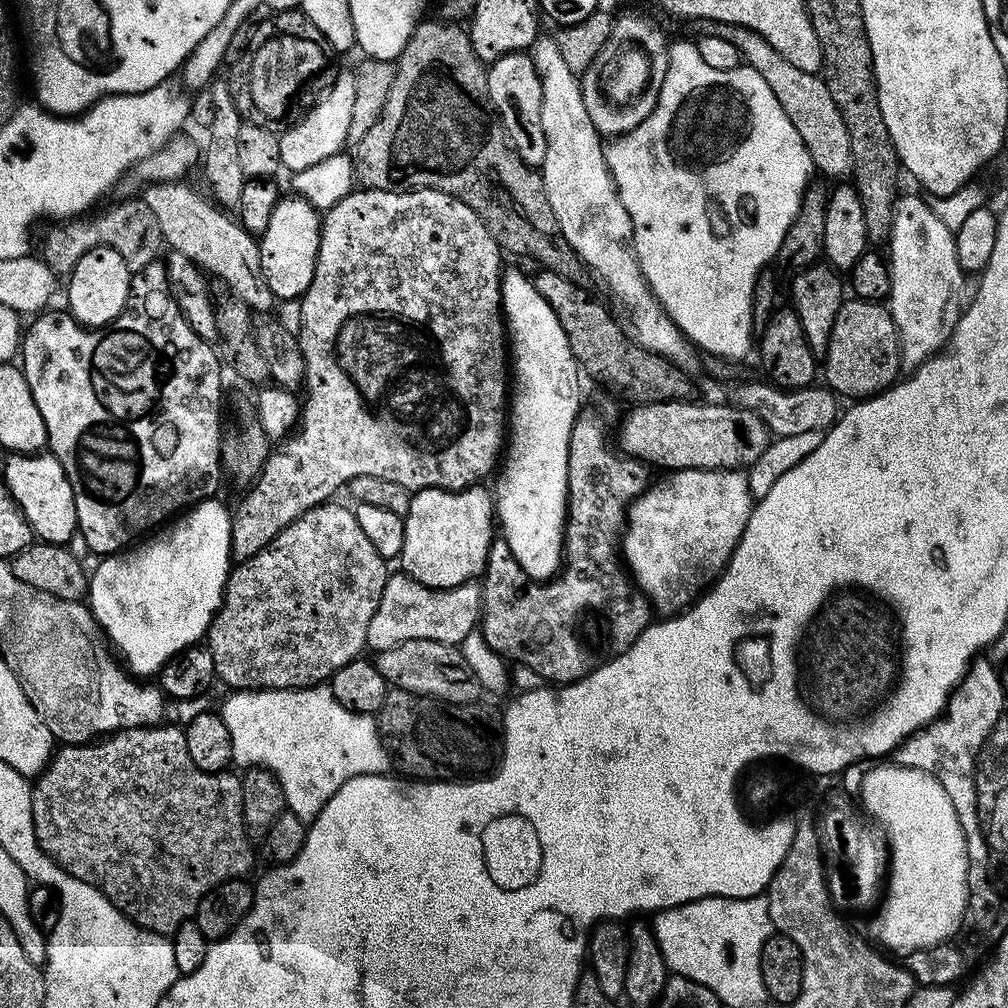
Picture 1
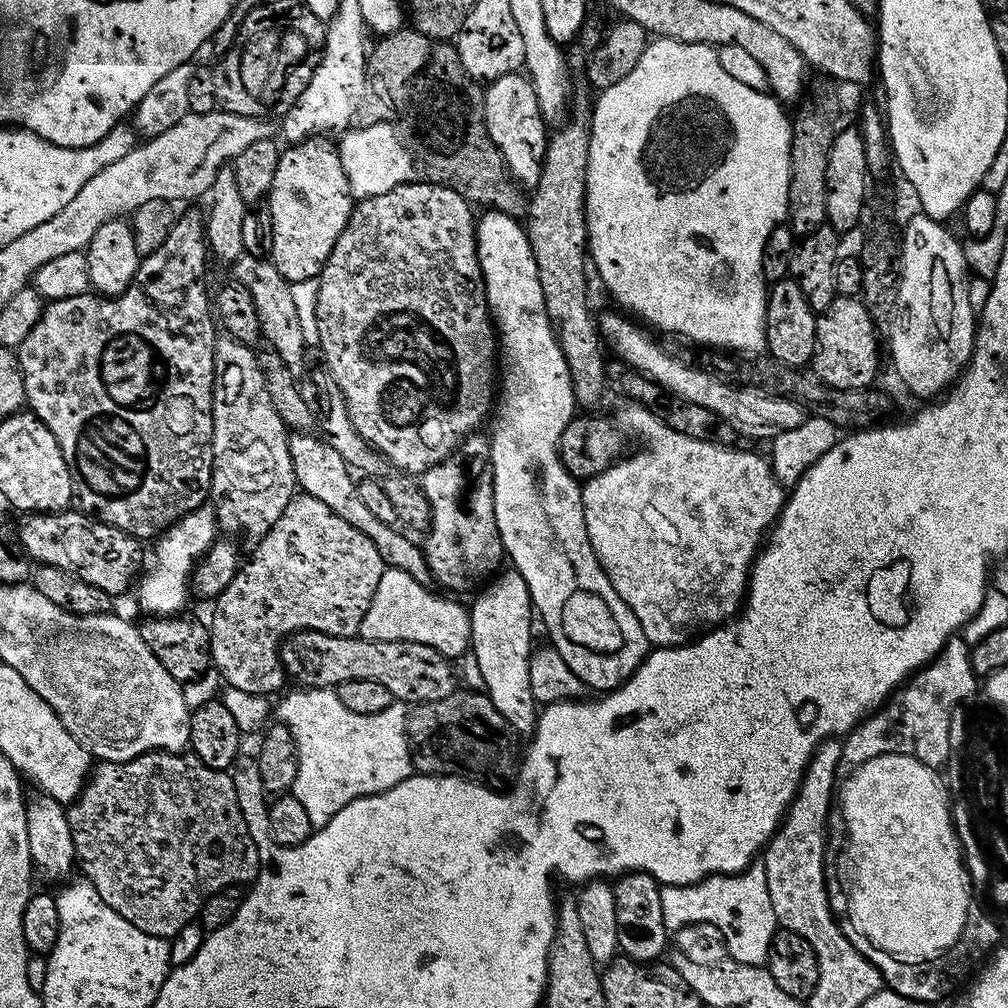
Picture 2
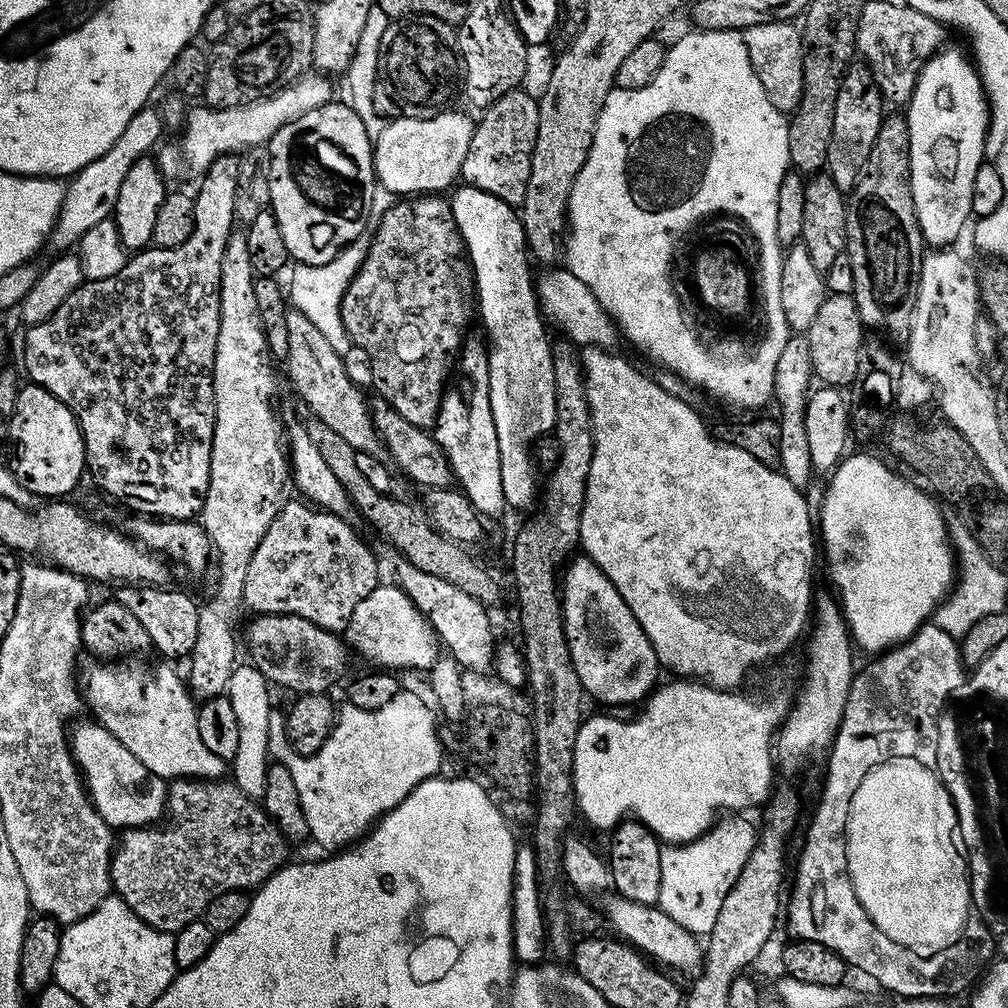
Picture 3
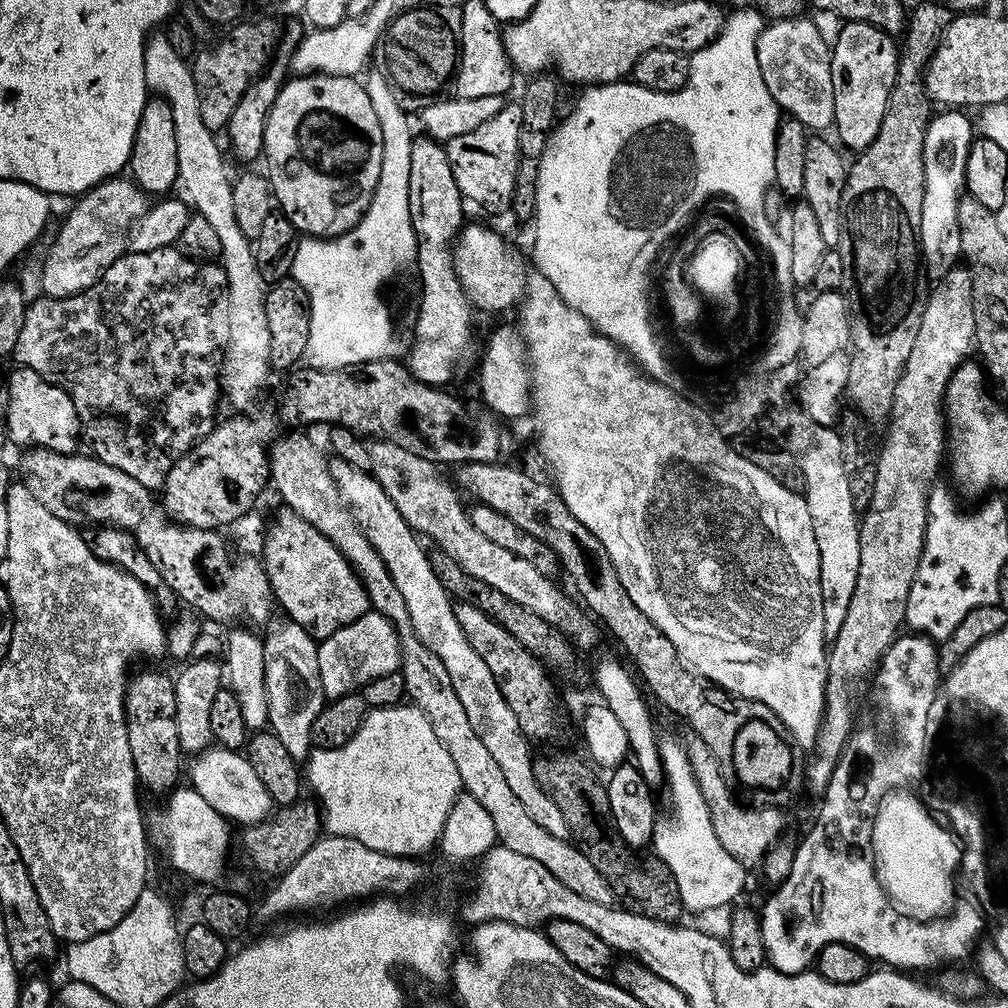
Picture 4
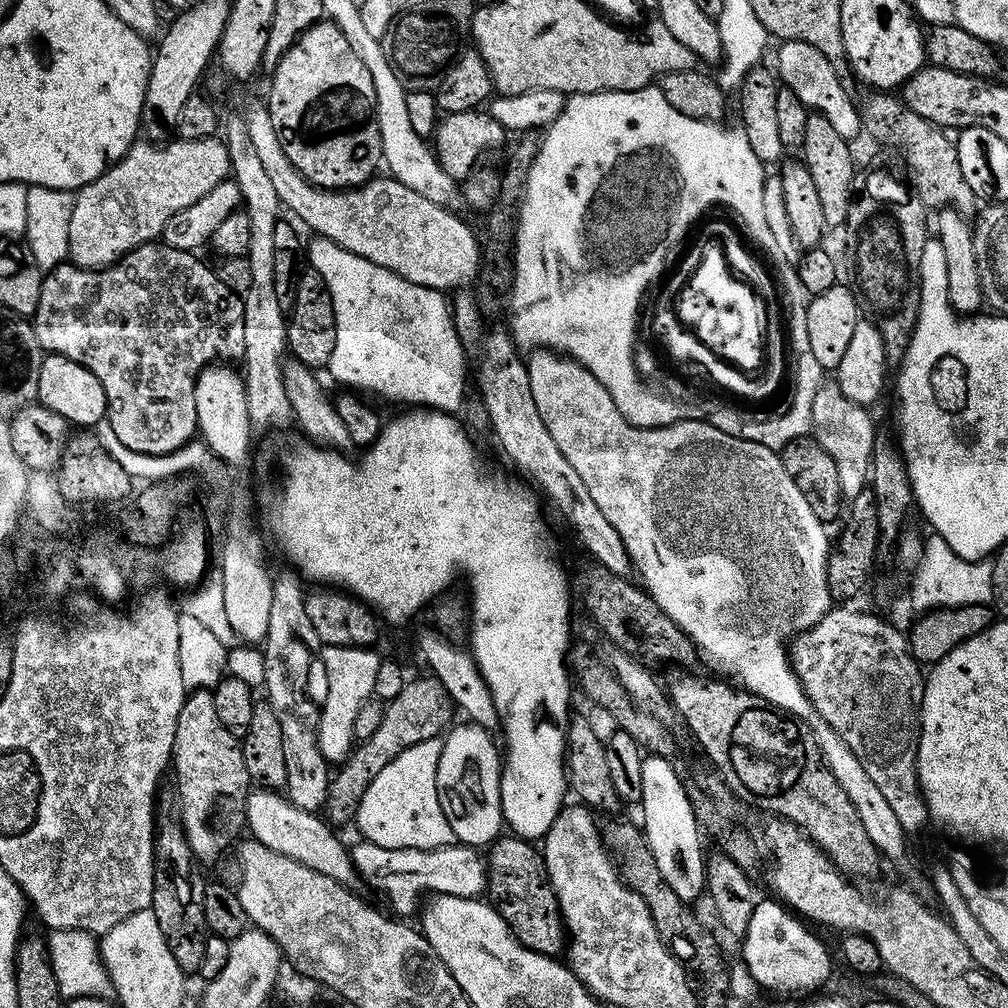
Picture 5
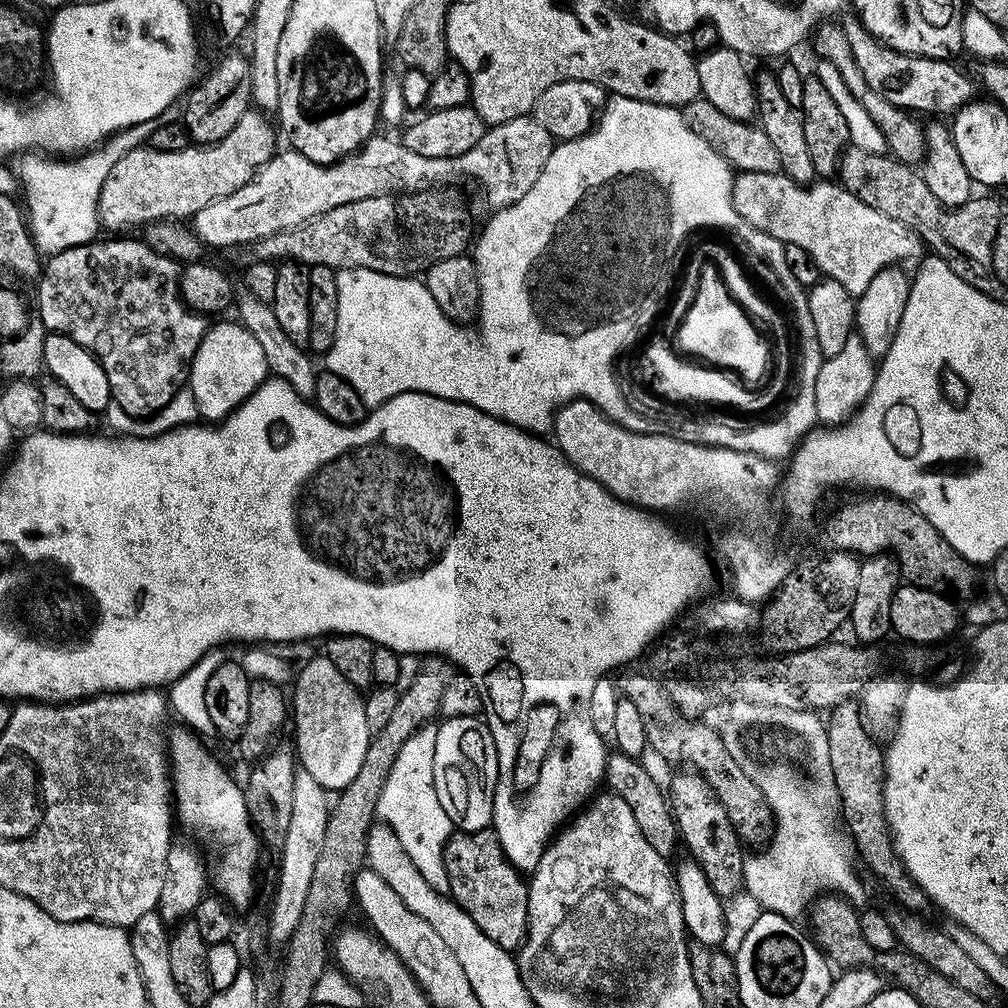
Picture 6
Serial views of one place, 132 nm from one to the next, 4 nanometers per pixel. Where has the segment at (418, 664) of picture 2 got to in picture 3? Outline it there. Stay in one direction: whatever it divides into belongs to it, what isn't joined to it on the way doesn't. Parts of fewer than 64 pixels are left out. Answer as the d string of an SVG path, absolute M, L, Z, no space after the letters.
M256 614L248 624L248 652L251 663L263 674L269 685L289 688L293 694L307 694L309 692L329 691L328 687L348 668L350 649L337 633L326 630L314 622L294 614Z

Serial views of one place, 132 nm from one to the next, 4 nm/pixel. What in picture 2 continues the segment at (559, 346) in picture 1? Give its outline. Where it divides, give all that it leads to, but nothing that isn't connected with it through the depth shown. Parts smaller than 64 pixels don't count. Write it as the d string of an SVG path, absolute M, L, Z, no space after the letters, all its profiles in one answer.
M493 208L487 209L486 211L483 212L486 213L484 213L483 215L482 214L479 215L476 224L476 249L478 250L480 269L483 272L484 289L487 292L488 308L490 313L492 314L493 323L498 337L498 372L499 372L498 403L495 405L494 408L494 416L496 412L496 421L494 421L492 424L492 432L490 431L490 443L492 446L492 485L494 486L494 518L498 522L498 530L500 531L500 540L504 544L504 550L507 559L509 561L512 559L512 562L510 562L511 567L515 569L518 572L518 574L522 574L522 578L526 580L526 586L529 587L529 594L530 594L530 598L532 599L532 606L535 615L538 617L539 623L540 620L542 623L544 623L544 628L546 631L548 631L549 638L547 639L550 641L550 644L552 645L552 647L556 648L558 654L562 656L563 661L565 661L566 664L570 666L570 670L572 670L574 674L578 676L578 678L585 686L587 686L589 689L597 688L598 690L597 693L607 694L611 692L612 689L620 687L621 684L627 682L627 680L630 679L630 677L632 677L633 674L635 674L635 672L638 670L638 666L640 665L640 663L642 663L642 661L644 661L645 658L647 658L648 653L650 651L650 645L648 639L646 638L646 634L642 630L642 626L638 622L638 618L634 614L634 610L630 610L630 606L626 606L626 602L622 602L622 598L618 594L618 590L614 590L614 586L610 582L610 578L604 573L604 568L600 564L600 559L596 557L596 555L594 554L594 550L590 546L590 538L586 534L586 518L584 517L584 507L582 506L581 485L574 477L572 477L566 471L566 469L563 468L563 464L560 461L559 439L562 438L562 432L566 430L567 424L574 419L574 413L577 411L578 405L576 403L576 399L574 398L574 390L572 389L572 383L570 382L570 370L566 366L566 358L564 357L564 355L562 354L562 350L558 346L558 342L556 341L556 335L554 335L552 330L552 324L549 322L549 316L546 314L545 296L542 294L541 282L538 281L537 263L534 262L533 250L529 244L527 231L525 230L525 227L521 224L521 221L515 216L510 216L505 212L498 211Z

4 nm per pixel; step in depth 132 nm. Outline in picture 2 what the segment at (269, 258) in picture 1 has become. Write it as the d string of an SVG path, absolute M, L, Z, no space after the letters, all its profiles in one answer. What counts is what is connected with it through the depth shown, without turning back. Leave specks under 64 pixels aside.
M309 138L299 144L285 147L278 158L278 170L274 170L274 182L266 197L266 206L274 222L274 242L270 259L286 281L316 280L324 268L326 258L330 258L330 250L334 250L334 242L338 242L338 234L346 226L354 207L354 197L344 167L340 161L337 145L328 138Z

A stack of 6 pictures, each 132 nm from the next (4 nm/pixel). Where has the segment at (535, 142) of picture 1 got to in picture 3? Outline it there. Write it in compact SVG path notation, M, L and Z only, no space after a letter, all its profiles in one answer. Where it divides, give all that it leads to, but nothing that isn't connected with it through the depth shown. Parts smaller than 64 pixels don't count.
M525 90L508 92L498 102L483 109L482 115L476 120L476 129L470 142L470 150L466 158L458 166L459 175L465 185L472 185L492 194L513 206L520 205L526 198L526 186L530 182L530 166L532 165L532 151L538 134L538 110L540 109L537 97L531 96Z

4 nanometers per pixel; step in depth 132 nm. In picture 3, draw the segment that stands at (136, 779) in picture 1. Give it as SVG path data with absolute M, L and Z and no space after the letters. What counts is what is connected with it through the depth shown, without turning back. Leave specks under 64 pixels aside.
M173 779L171 783L168 784L168 803L170 805L170 815L167 817L166 822L161 823L159 826L129 828L121 831L118 836L118 843L115 845L112 854L112 887L115 895L123 898L126 906L130 906L130 910L134 910L134 914L138 918L142 918L142 922L146 922L151 928L157 928L163 932L171 932L173 934L181 932L187 924L203 917L204 911L208 909L210 902L214 902L214 898L218 898L218 894L255 890L259 888L265 880L270 879L280 868L283 868L285 864L289 863L290 856L288 856L288 847L290 847L290 844L280 832L280 827L275 824L255 799L245 795L231 779Z

